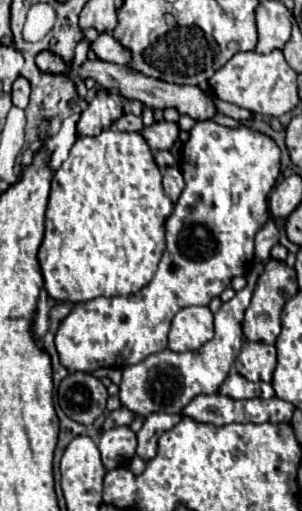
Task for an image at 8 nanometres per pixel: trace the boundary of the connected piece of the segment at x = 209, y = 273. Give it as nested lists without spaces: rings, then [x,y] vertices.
[[[200,120],[190,130],[190,140],[182,146],[180,168],[186,188],[166,222],[166,250],[150,284],[140,292],[116,298],[94,298],[78,302],[72,312],[62,320],[56,332],[56,348],[60,362],[68,372],[92,372],[96,368],[124,368],[138,364],[154,352],[168,346],[168,330],[174,314],[186,306],[206,306],[212,298],[220,296],[234,276],[246,276],[254,264],[254,236],[270,218],[268,192],[280,174],[280,148],[278,144],[248,126],[226,128],[214,120]]]

